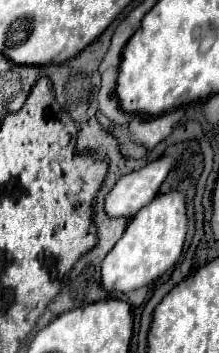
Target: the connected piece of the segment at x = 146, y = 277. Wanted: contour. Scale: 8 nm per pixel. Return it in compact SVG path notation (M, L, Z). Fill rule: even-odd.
M169 191L157 195L153 203L145 205L127 225L127 231L117 241L113 251L103 259L101 283L107 291L135 291L165 271L175 267L181 257L183 243L187 237L187 201L181 191Z

